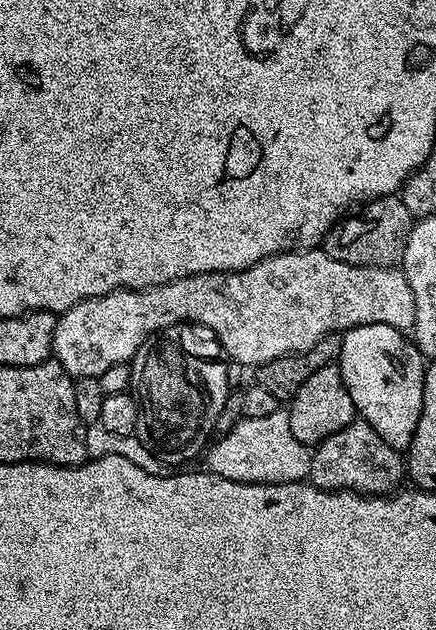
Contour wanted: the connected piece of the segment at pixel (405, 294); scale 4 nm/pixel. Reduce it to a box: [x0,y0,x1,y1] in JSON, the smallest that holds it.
[52,248,416,379]

